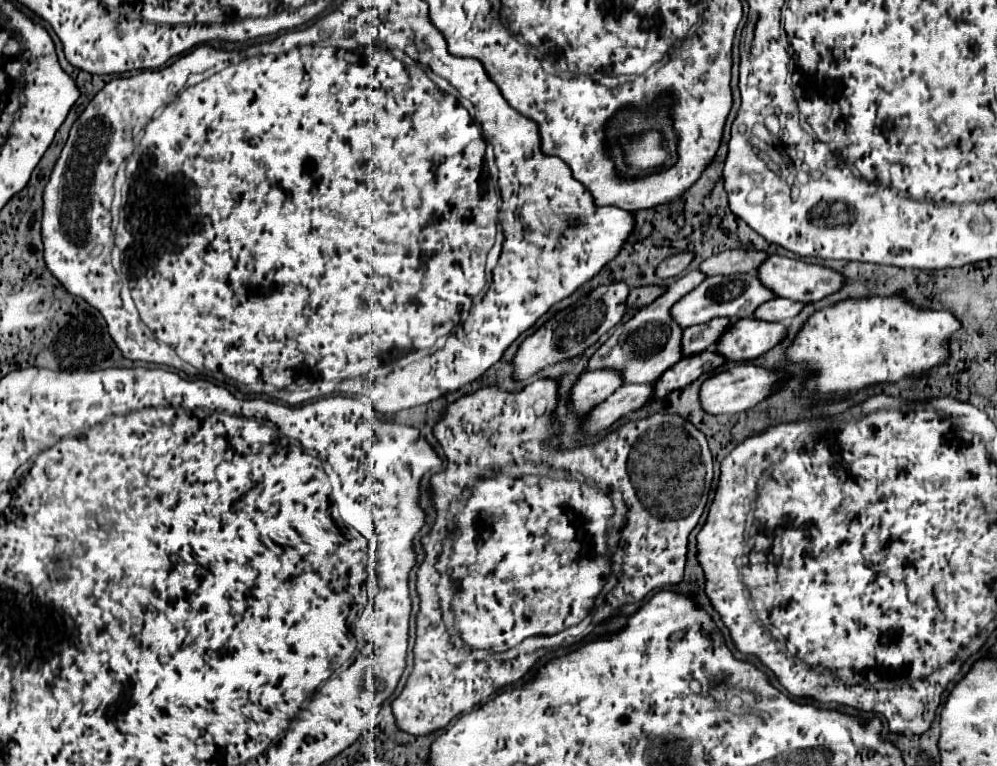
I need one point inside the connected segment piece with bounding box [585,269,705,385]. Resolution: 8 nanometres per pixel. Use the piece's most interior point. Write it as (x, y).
(640, 349)

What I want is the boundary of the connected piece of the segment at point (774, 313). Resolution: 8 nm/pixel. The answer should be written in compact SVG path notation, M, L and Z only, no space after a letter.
M775 297L771 301L765 301L763 305L759 305L755 309L755 317L761 321L777 321L777 323L785 323L789 319L793 319L799 311L801 311L803 303L797 301L787 301L783 297Z

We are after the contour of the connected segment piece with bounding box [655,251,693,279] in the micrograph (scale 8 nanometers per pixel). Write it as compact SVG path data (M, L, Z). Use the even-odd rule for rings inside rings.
M689 251L679 253L679 255L673 255L673 257L667 257L665 261L659 263L659 267L655 269L655 275L657 277L663 277L663 279L677 277L679 273L685 271L685 267L691 263L691 259L693 259L693 253L689 253Z

